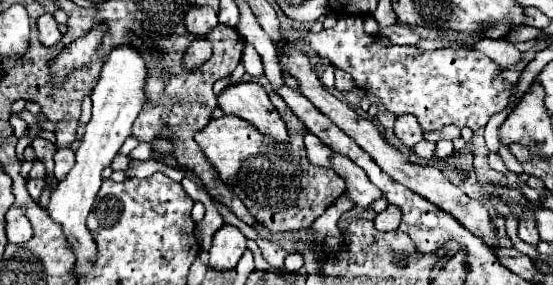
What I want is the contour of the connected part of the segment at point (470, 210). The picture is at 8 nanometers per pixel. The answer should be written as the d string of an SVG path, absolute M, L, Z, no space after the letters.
M289 44L289 54L285 54L285 58L279 56L279 62L283 64L283 68L285 68L291 76L295 76L295 78L299 80L301 94L303 94L305 98L309 98L317 110L321 110L325 116L329 116L329 118L335 122L335 126L339 126L345 134L349 134L349 136L377 162L377 166L379 166L383 172L387 172L395 182L407 186L407 188L413 190L415 194L423 196L425 200L429 200L429 202L435 204L437 208L441 208L441 210L445 210L447 214L451 214L453 218L457 218L457 222L461 222L461 226L465 226L473 236L481 238L491 250L497 250L497 248L499 248L497 230L495 230L495 226L491 224L491 216L489 216L487 208L483 206L483 202L479 202L479 200L469 198L467 194L463 194L463 190L461 190L459 186L451 184L451 182L443 176L441 170L437 170L437 168L433 168L433 166L429 166L429 164L415 164L415 162L409 162L409 160L407 160L407 154L405 154L403 150L395 148L393 144L389 144L389 140L381 136L379 128L377 128L371 120L359 116L353 108L349 108L345 102L341 102L339 98L335 98L333 94L327 92L327 88L321 84L319 76L315 74L315 70L313 70L309 58L307 58L303 52L299 52L293 44Z

